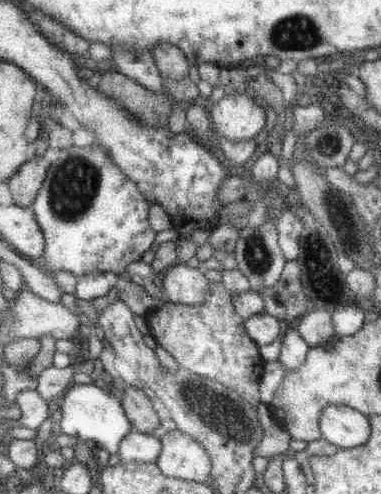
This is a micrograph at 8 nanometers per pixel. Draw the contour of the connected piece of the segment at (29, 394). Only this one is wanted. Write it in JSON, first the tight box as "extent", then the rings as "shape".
{"extent":[16,389,55,430],"shape":[[[24,389],[16,397],[22,417],[17,421],[20,426],[39,430],[44,423],[49,423],[55,404],[49,403],[38,390]]]}

